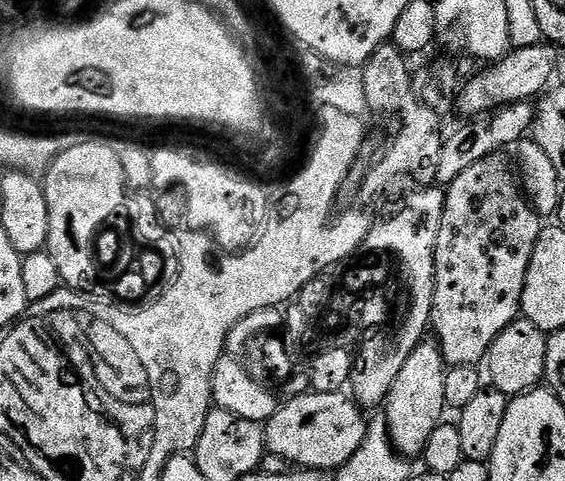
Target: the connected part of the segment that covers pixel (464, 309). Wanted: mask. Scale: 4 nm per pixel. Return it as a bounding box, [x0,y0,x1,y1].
[430,153,545,367]

